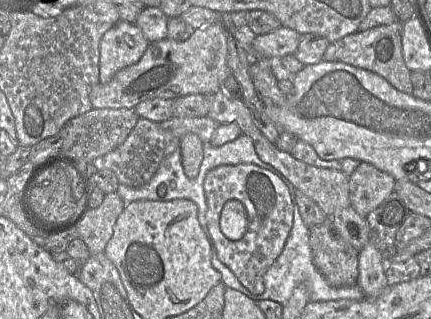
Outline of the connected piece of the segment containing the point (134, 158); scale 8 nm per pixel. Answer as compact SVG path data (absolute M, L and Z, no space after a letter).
M140 117L121 145L113 151L96 158L93 163L97 170L110 169L115 172L119 184L140 188L153 178L163 159L177 148L180 148L180 138L163 128L159 122Z

